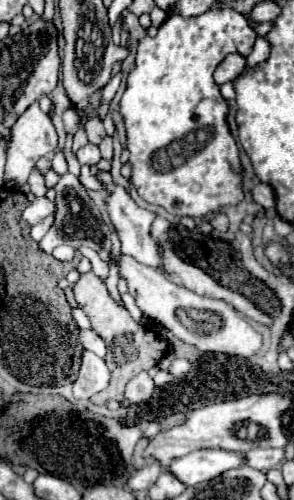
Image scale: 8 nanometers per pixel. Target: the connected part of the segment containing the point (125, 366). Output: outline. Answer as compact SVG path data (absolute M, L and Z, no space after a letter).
M92 270L82 274L80 280L74 284L74 296L76 296L76 302L80 304L80 308L86 312L86 316L90 318L92 322L92 328L96 334L100 334L108 346L108 356L110 360L106 360L110 372L112 372L112 378L110 378L110 386L100 392L94 402L96 404L106 404L108 400L118 400L122 402L124 400L124 388L126 384L140 372L148 372L152 366L156 366L166 354L168 354L168 340L162 338L160 334L156 334L154 330L138 324L130 312L118 304L102 278L98 278Z

